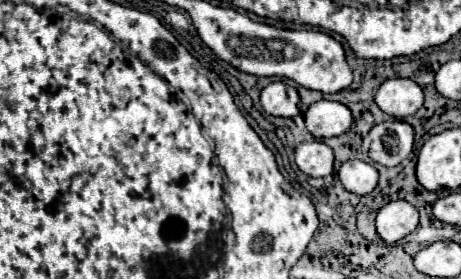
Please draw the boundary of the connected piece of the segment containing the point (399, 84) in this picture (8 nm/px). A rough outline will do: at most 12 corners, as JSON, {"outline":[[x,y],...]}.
{"outline":[[410,78],[382,82],[376,104],[406,118],[424,104],[422,88]]}

